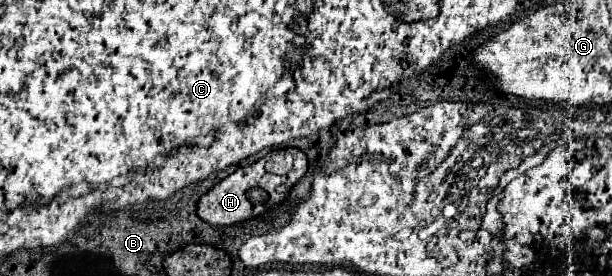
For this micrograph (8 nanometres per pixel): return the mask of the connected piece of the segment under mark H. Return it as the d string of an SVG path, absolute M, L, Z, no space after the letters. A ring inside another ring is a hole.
M285 148L291 156L293 156L293 168L285 174L285 176L277 176L277 174L269 174L265 170L265 164L267 160L271 158L271 154L267 154L265 158L257 160L255 164L251 166L243 166L243 168L237 168L231 176L223 178L217 186L213 186L207 194L201 196L199 204L197 204L197 214L201 220L205 220L207 224L211 226L235 226L235 224L241 224L241 222L247 222L251 218L257 218L261 216L263 212L279 206L281 202L285 202L287 194L291 192L291 188L307 174L307 156L305 152L301 152L299 148ZM265 194L271 194L265 202Z

